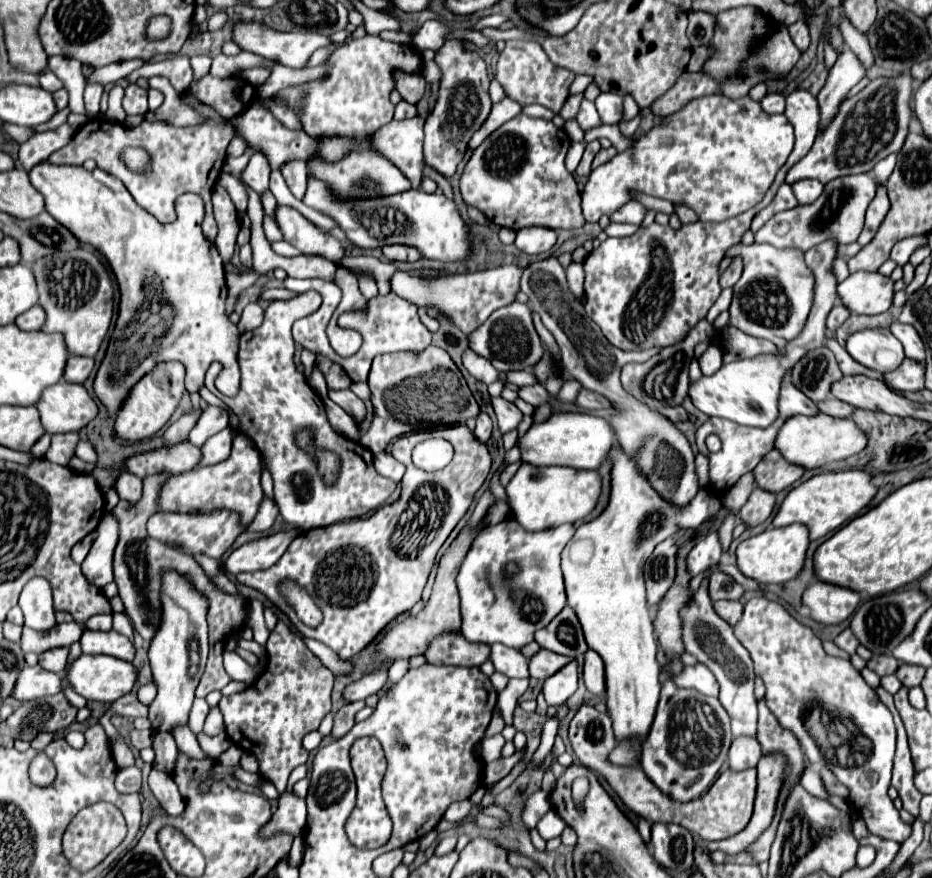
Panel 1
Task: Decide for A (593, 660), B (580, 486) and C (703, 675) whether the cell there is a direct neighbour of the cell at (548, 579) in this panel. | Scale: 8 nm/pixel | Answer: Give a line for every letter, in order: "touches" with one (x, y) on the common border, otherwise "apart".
A: apart
B: touches (541, 529)
C: apart

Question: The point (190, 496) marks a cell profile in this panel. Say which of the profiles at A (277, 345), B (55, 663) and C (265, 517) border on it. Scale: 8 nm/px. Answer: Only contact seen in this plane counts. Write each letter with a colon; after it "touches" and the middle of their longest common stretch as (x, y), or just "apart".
A: touches (252, 443)
B: apart
C: touches (257, 512)

